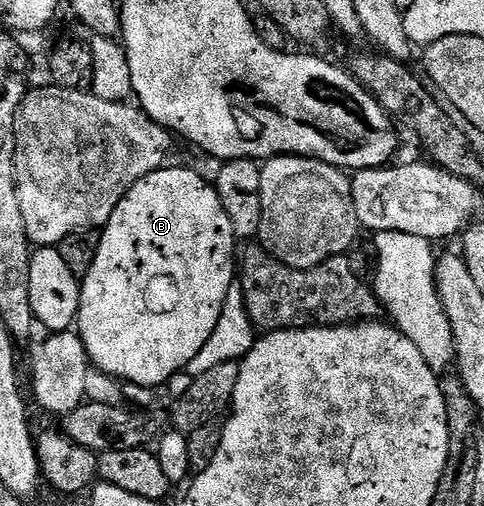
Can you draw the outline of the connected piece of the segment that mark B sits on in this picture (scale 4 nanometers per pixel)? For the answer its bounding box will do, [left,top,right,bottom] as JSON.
[78,166,238,390]

